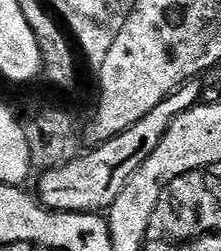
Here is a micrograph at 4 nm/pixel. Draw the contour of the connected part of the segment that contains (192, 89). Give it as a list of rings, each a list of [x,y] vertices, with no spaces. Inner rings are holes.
[[[199,78],[186,81],[172,96],[169,96],[168,99],[160,103],[155,110],[144,115],[144,118],[140,119],[139,123],[133,124],[128,131],[124,131],[120,135],[113,137],[113,139],[106,141],[103,145],[93,146],[89,151],[83,152],[81,156],[75,158],[74,161],[66,164],[58,164],[54,169],[45,170],[39,176],[42,178],[38,181],[37,200],[41,201],[46,208],[52,209],[56,213],[101,214],[103,211],[109,210],[116,198],[119,197],[120,191],[127,185],[128,179],[151,157],[152,152],[156,151],[156,147],[162,142],[172,121],[179,117],[180,114],[186,113],[199,104],[203,95],[204,85]]]

